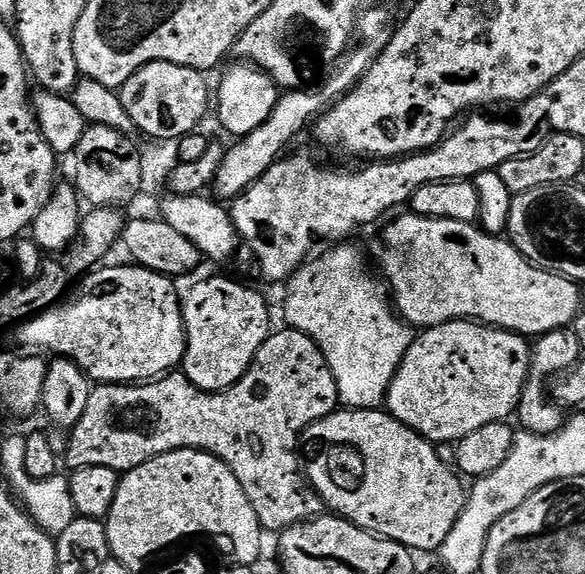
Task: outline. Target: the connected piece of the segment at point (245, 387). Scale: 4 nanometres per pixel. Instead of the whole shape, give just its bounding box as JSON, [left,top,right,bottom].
[62,327,337,535]

